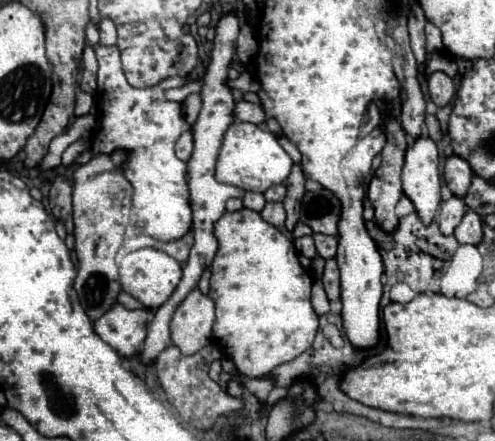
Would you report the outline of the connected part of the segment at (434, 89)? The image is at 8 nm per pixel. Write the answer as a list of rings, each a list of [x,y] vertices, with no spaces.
[[[434,72],[428,78],[428,92],[430,92],[430,100],[436,106],[446,106],[452,102],[456,88],[450,76],[446,76],[444,72]]]

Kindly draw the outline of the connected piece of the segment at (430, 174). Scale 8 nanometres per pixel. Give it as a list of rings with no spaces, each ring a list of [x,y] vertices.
[[[418,138],[414,146],[406,150],[406,162],[402,170],[402,190],[412,200],[416,214],[428,226],[434,222],[440,198],[440,172],[438,150],[434,140]]]

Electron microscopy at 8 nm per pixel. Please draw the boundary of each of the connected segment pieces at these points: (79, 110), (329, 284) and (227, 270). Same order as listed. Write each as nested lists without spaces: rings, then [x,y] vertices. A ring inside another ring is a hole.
[[[78,92],[78,94],[76,94],[76,116],[88,114],[90,108],[92,108],[92,104],[94,104],[94,98],[92,98],[90,94]]]
[[[326,260],[322,282],[324,282],[324,290],[326,290],[328,300],[330,302],[332,300],[338,300],[340,298],[340,274],[338,274],[336,260]]]
[[[242,208],[238,212],[226,212],[214,226],[214,234],[218,238],[218,252],[210,266],[210,292],[208,296],[216,304],[216,322],[214,322],[214,344],[228,356],[236,372],[240,376],[232,376],[226,386],[226,394],[240,398],[244,392],[244,384],[240,382],[242,376],[248,378],[262,378],[270,374],[276,366],[294,360],[302,352],[306,352],[316,336],[318,330],[318,316],[310,304],[310,288],[312,276],[302,270],[298,262],[298,254],[286,234],[276,228],[268,226],[260,218],[258,212]]]

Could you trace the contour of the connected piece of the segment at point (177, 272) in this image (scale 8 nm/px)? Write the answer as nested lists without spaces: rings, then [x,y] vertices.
[[[140,248],[136,252],[126,254],[120,260],[118,274],[120,274],[120,284],[122,284],[124,292],[132,294],[148,310],[156,310],[156,308],[160,308],[172,296],[174,288],[178,286],[178,282],[182,278],[182,268],[180,268],[180,264],[172,256],[168,256],[168,254],[160,252],[160,250]]]

